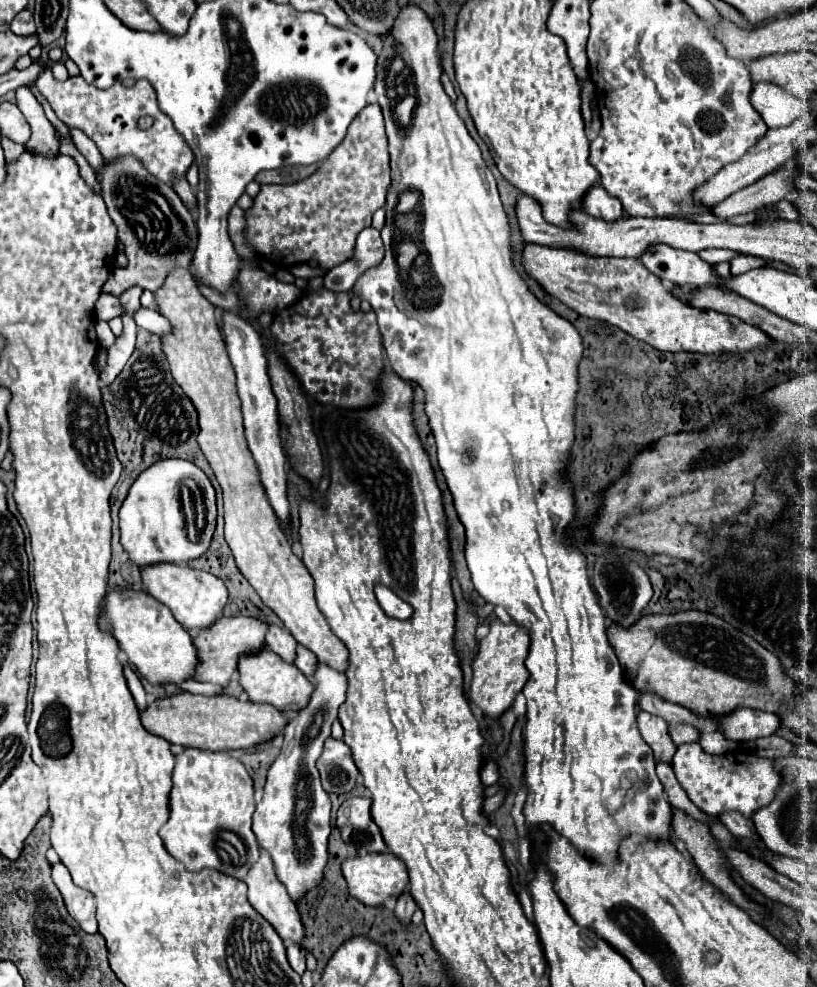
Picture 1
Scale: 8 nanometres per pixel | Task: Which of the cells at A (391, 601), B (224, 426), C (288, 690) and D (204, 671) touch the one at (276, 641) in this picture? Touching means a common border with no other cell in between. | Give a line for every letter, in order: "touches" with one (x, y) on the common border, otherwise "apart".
A: apart
B: touches (292, 635)
C: touches (278, 655)
D: touches (266, 635)

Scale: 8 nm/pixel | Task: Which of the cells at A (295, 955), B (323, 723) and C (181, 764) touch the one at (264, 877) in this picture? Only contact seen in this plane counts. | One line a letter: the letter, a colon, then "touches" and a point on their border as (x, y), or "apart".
A: touches (296, 945)
B: touches (276, 877)
C: touches (251, 864)

